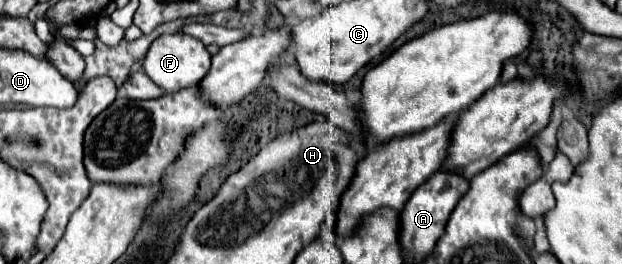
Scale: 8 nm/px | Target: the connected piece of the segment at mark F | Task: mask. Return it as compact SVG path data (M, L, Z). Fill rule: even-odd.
M181 32L159 36L151 44L145 56L145 74L149 74L151 80L155 80L165 92L179 92L183 88L197 86L197 82L205 78L209 68L211 68L211 54L205 50L203 42L199 42L197 38L185 36Z

